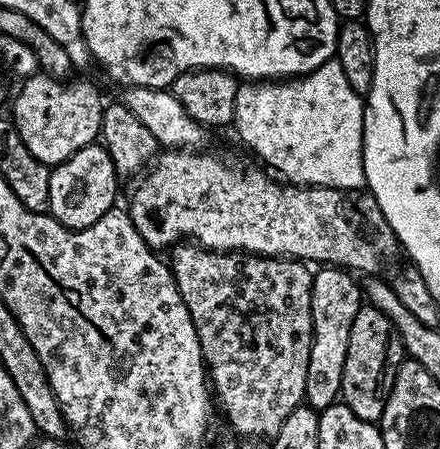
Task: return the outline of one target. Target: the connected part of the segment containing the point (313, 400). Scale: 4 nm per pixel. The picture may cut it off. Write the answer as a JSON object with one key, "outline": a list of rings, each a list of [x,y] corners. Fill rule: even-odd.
{"outline":[[[320,267],[312,274],[312,346],[310,363],[306,367],[304,401],[317,411],[337,404],[340,397],[342,367],[346,367],[350,327],[362,304],[362,285],[355,279],[357,280],[343,267]]]}

